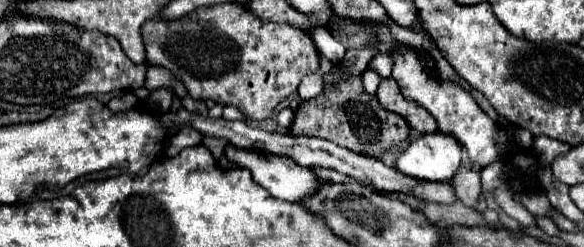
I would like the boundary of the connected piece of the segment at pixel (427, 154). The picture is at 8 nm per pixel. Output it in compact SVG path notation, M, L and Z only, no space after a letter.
M434 131L414 139L408 149L398 157L396 169L416 179L450 183L460 161L460 143L450 135Z

